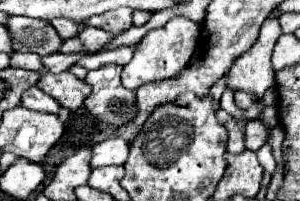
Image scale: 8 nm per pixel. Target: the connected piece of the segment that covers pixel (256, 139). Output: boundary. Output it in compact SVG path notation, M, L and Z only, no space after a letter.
M256 119L254 121L246 121L244 133L246 133L246 147L254 149L254 151L258 151L264 145L266 137L268 137L266 127L262 125L262 121L256 121Z

